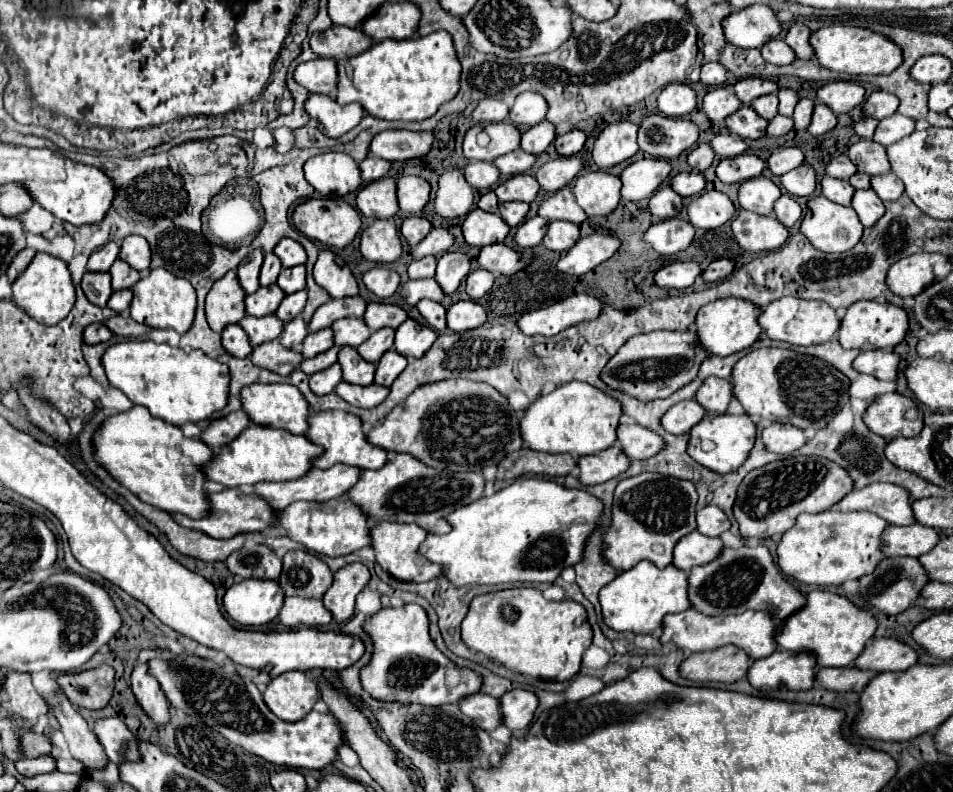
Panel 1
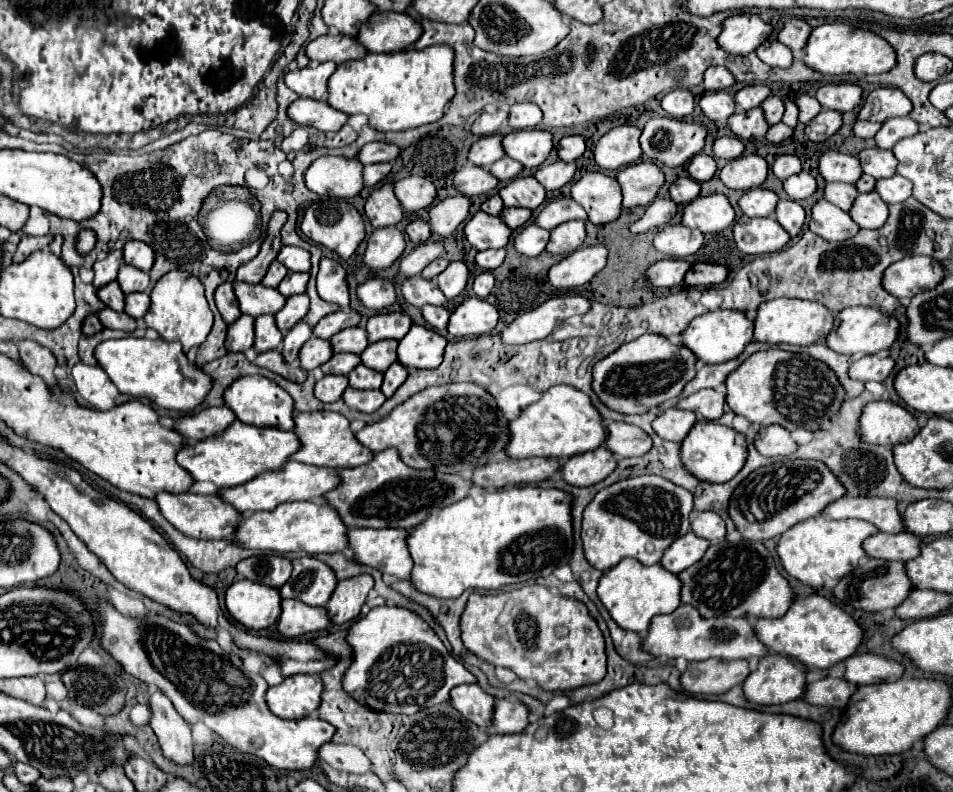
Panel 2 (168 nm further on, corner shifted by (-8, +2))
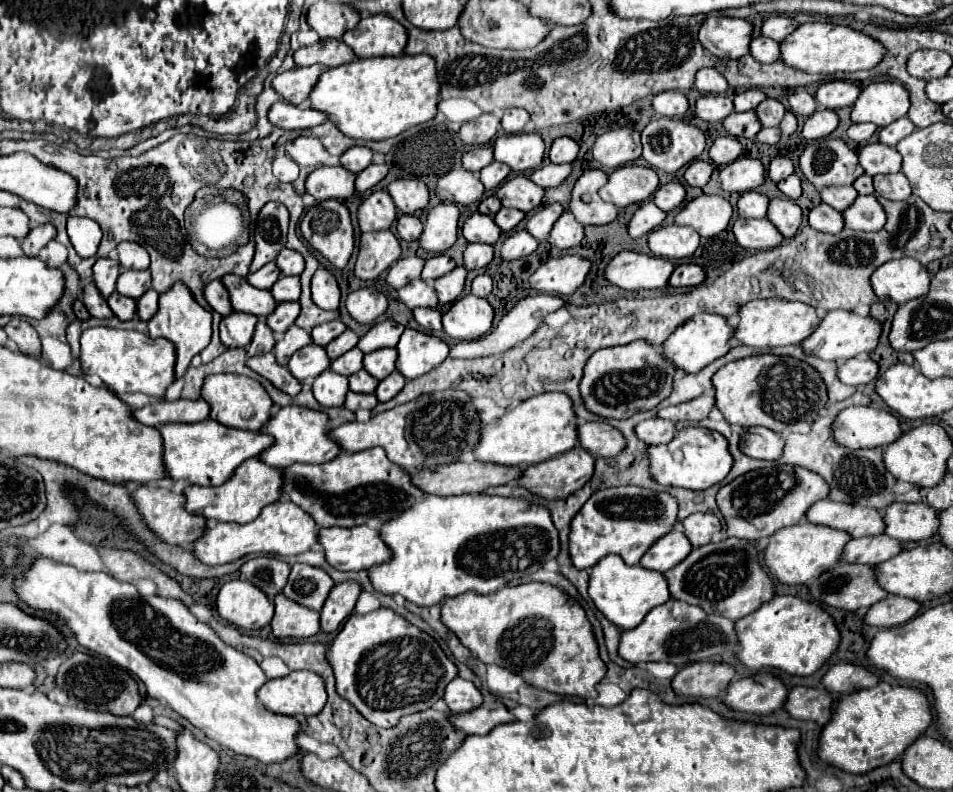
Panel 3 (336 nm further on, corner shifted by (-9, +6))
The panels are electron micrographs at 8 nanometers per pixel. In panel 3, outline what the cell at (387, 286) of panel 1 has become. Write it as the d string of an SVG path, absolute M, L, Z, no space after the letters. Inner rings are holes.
M361 288L347 296L345 302L351 318L361 324L375 322L387 310L387 296L375 288Z

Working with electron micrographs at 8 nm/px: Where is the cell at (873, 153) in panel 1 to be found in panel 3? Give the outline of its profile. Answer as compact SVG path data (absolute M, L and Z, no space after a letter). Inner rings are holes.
M881 142L867 144L859 152L859 164L863 166L865 174L877 176L885 172L899 172L901 170L901 154L893 146L885 146Z

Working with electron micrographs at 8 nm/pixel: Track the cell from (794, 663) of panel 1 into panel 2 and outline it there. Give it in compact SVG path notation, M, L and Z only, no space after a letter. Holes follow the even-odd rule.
M768 654L744 682L742 692L750 704L772 706L800 698L804 692L804 670L794 660Z

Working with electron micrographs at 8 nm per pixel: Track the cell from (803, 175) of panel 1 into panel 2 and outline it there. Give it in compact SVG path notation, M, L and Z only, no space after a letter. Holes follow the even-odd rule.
M798 172L784 180L784 192L792 200L804 200L804 198L812 196L814 190L816 190L816 180L808 172Z

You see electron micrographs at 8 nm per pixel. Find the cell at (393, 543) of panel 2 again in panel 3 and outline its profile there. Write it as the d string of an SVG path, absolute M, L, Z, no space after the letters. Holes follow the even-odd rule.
M371 526L353 528L321 528L319 542L323 544L327 562L337 570L367 570L381 560L389 560L389 548L381 544L381 536Z

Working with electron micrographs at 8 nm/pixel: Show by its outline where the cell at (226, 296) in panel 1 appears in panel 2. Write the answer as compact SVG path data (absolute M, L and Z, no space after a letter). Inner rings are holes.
M228 282L220 284L220 288L216 288L216 292L214 292L214 302L216 302L216 308L222 314L226 324L232 324L234 320L240 318L242 312L240 312L240 308L236 304L236 296L232 292L232 284L228 284Z

